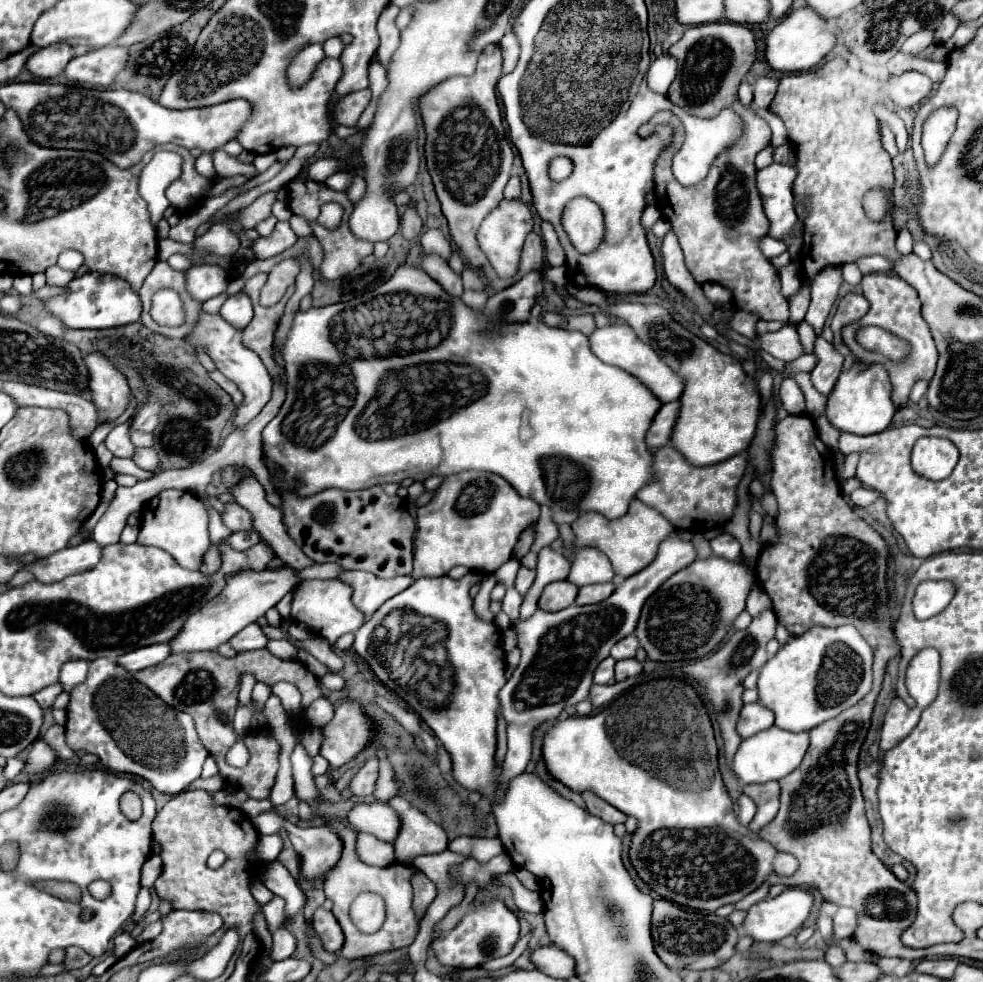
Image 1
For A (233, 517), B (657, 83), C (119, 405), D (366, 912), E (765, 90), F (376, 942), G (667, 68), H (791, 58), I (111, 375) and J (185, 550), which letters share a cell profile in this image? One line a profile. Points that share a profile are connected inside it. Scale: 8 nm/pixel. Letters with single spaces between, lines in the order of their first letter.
A
B G
C I
D
E
F
H
J

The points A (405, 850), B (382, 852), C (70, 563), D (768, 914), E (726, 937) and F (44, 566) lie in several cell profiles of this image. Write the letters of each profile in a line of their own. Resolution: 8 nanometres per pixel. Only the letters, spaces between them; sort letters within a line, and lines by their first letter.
A
B
C F
D
E

